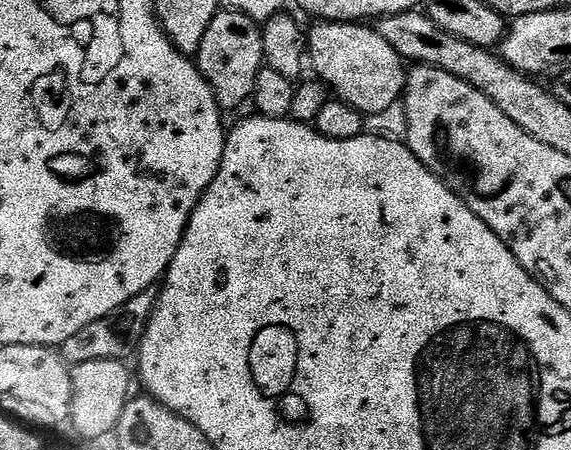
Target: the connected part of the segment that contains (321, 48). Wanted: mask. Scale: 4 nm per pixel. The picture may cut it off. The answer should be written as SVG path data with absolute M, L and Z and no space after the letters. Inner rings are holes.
M319 21L309 31L309 63L315 66L314 74L327 84L330 94L348 103L364 116L381 113L389 105L400 102L407 85L408 68L405 60L381 38L374 26L362 22L329 23Z

